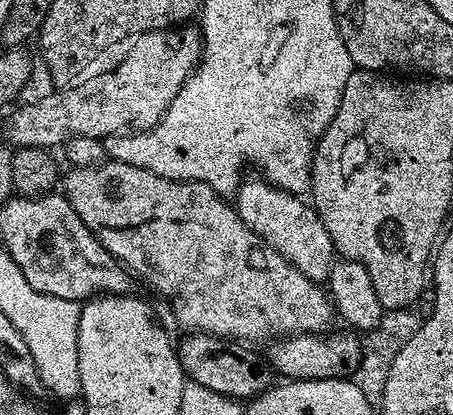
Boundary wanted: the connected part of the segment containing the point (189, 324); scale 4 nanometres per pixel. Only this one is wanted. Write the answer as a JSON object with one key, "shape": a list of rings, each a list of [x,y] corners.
{"shape":[[[106,160],[101,165],[89,169],[70,168],[67,170],[67,174],[66,171],[64,174],[64,186],[66,182],[64,193],[66,199],[72,204],[76,216],[80,216],[80,220],[84,220],[84,224],[98,237],[100,244],[104,244],[104,248],[108,248],[108,252],[112,252],[115,260],[122,263],[131,275],[139,274],[160,297],[170,298],[174,318],[183,326],[183,331],[215,334],[217,338],[225,338],[243,344],[258,344],[254,342],[264,341],[263,343],[265,343],[267,340],[274,340],[282,335],[321,334],[331,329],[330,321],[335,321],[336,313],[327,291],[319,283],[308,280],[308,276],[304,276],[304,272],[297,270],[292,263],[284,260],[284,256],[280,256],[280,252],[276,252],[276,248],[272,248],[259,234],[252,232],[252,228],[248,228],[248,224],[244,224],[244,220],[240,220],[233,205],[223,195],[217,194],[208,184],[177,182],[171,178],[156,176],[150,170],[113,160]]]}

